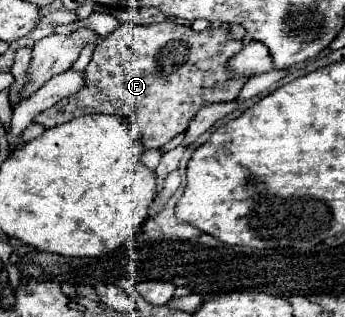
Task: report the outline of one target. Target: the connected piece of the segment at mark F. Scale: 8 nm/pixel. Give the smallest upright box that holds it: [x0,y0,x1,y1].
[33,21,251,149]

